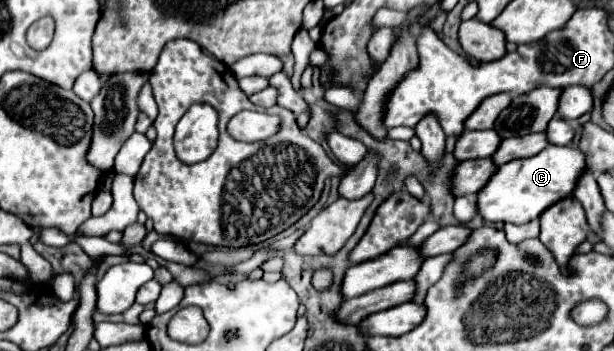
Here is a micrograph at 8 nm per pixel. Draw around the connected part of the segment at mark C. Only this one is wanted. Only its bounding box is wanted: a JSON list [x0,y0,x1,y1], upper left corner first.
[475,146,585,224]

